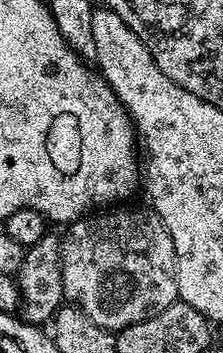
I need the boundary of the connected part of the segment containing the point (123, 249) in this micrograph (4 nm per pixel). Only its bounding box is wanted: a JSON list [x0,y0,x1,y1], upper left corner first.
[60,208,178,332]

